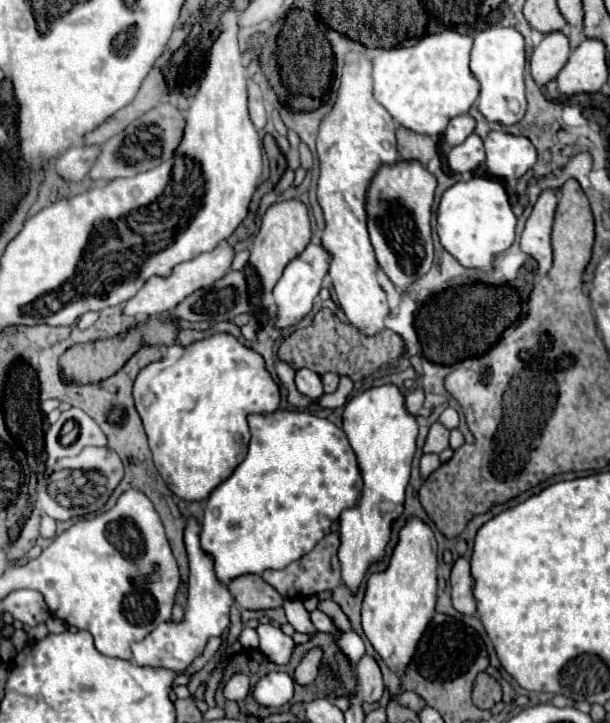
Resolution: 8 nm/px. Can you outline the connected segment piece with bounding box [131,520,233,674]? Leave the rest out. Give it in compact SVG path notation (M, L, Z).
M189 520L185 530L185 546L189 554L189 590L187 590L187 606L181 620L169 620L161 622L147 638L141 642L135 642L133 648L133 660L139 666L151 666L151 668L167 668L177 674L187 674L187 668L193 664L195 658L199 658L207 646L207 640L215 634L223 634L229 628L229 608L233 604L233 598L229 600L229 590L223 588L213 572L213 560L209 554L205 554L199 546L199 524L197 520Z

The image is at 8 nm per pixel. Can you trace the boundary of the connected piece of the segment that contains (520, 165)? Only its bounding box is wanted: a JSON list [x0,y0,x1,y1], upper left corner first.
[485,132,537,180]

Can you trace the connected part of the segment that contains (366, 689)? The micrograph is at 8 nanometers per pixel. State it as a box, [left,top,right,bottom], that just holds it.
[357,656,385,704]

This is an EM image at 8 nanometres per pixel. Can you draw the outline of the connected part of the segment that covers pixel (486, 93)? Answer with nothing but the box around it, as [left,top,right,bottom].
[471,28,527,126]

